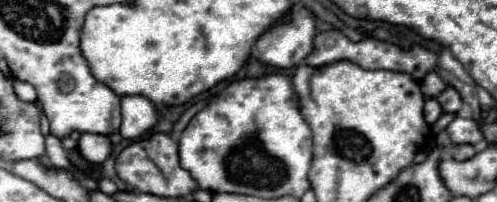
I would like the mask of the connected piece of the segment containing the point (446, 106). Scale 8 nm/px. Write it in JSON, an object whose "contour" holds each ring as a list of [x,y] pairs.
{"contour":[[[446,86],[446,90],[436,100],[440,102],[444,112],[458,112],[462,108],[462,98],[452,86]]]}

